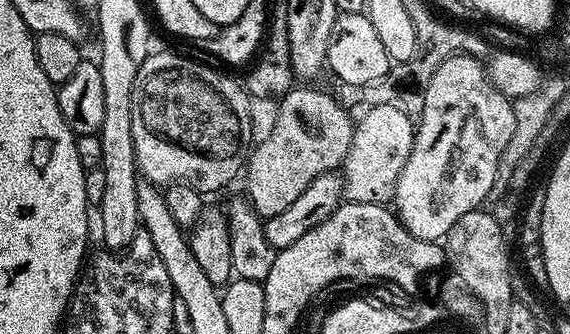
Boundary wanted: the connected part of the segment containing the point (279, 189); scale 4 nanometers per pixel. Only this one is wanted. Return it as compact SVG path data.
M295 85L277 104L278 112L274 115L274 124L266 135L266 140L249 152L244 163L244 179L246 175L245 198L260 217L269 217L276 213L284 213L316 177L326 172L341 168L344 157L348 153L348 145L352 145L352 133L355 120L326 91L317 91L314 85Z

